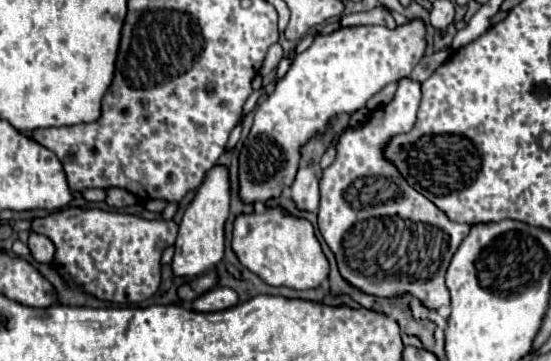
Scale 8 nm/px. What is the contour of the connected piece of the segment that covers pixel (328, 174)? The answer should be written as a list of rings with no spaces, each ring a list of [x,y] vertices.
[[[402,77],[388,105],[372,111],[370,119],[362,125],[342,133],[336,161],[324,169],[320,179],[318,227],[348,283],[380,297],[412,293],[430,309],[438,309],[450,303],[444,273],[454,251],[468,235],[470,225],[446,219],[434,203],[408,187],[398,171],[382,159],[386,141],[392,135],[410,131],[418,105],[420,83]]]

